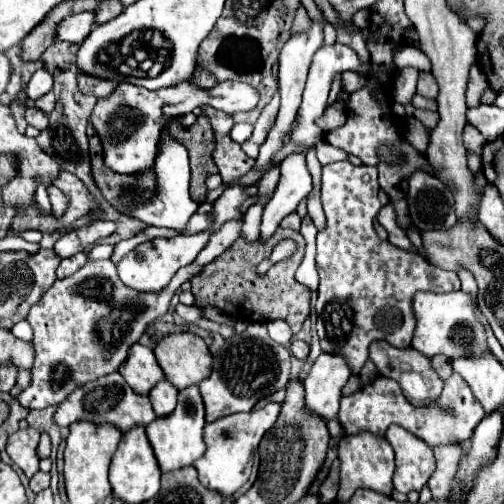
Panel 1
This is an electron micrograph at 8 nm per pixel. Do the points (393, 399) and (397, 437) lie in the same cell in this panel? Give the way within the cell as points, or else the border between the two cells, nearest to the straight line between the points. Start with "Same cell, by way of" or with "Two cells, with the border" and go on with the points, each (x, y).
Two cells, with the border (385, 436), (386, 431), (393, 424), (396, 424), (406, 429), (406, 431), (417, 435), (422, 441), (426, 441), (430, 447), (434, 448)

